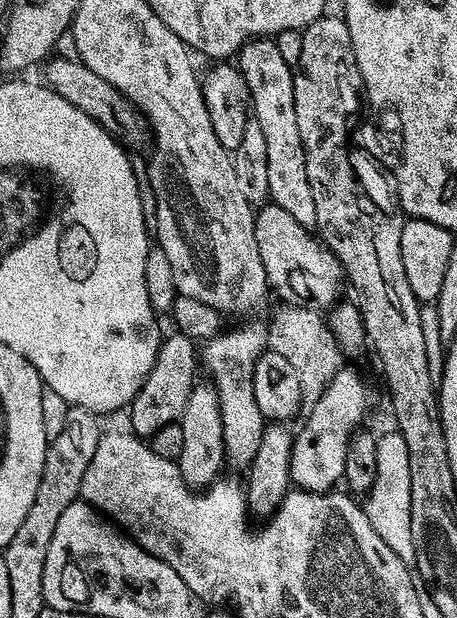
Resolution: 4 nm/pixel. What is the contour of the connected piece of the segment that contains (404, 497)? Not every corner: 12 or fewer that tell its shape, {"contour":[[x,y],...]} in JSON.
{"contour":[[391,430],[362,507],[378,538],[415,565],[410,453]]}

